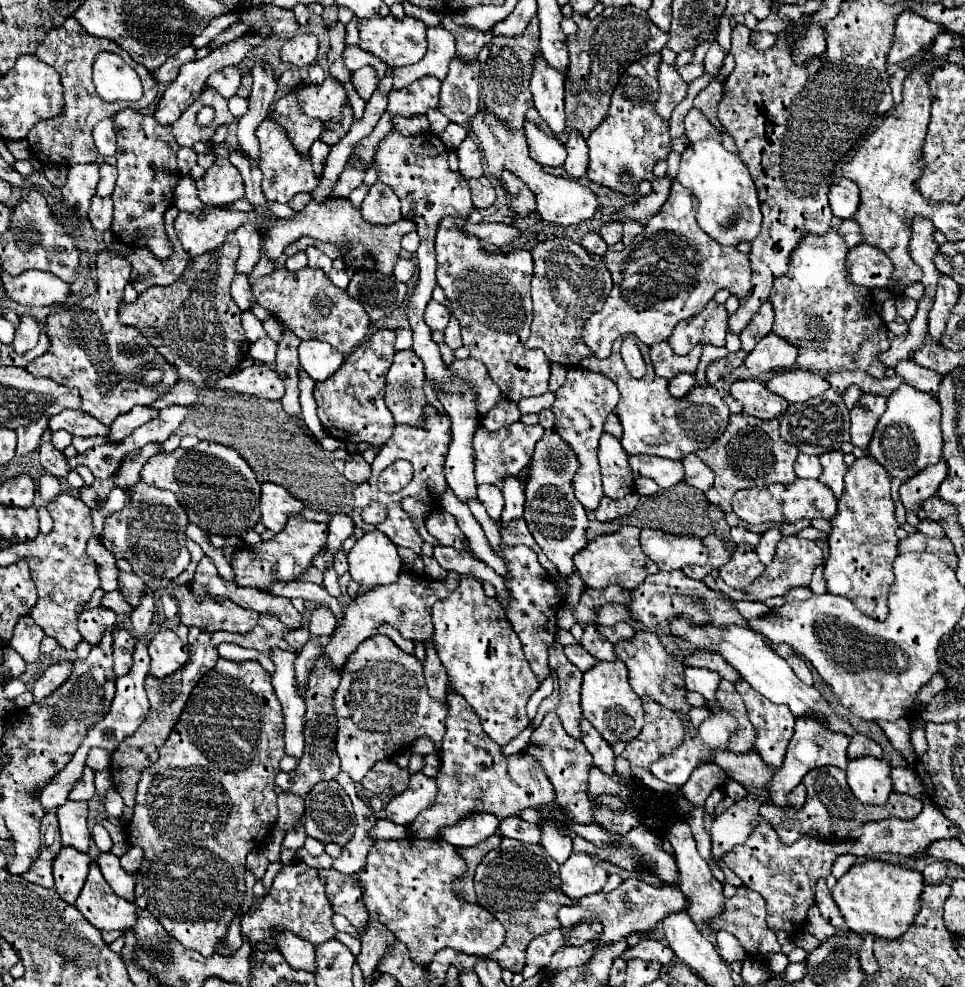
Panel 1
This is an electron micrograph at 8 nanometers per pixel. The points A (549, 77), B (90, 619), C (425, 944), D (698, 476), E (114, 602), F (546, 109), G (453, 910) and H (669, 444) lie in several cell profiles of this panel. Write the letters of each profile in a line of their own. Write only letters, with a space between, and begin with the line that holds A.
A F
B
C G
D
E
H

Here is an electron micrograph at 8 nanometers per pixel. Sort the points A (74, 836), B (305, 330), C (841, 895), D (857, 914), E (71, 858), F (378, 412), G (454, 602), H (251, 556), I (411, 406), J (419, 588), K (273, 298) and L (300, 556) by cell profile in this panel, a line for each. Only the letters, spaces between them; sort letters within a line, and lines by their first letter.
A
B K
C D
E
F
G
H L
I
J

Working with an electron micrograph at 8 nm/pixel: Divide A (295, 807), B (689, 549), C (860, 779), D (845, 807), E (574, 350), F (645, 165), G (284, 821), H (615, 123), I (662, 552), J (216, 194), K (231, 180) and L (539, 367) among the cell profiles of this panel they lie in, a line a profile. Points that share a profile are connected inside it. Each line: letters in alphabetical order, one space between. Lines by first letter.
A G
B I
C
D
E
F H
J K
L

